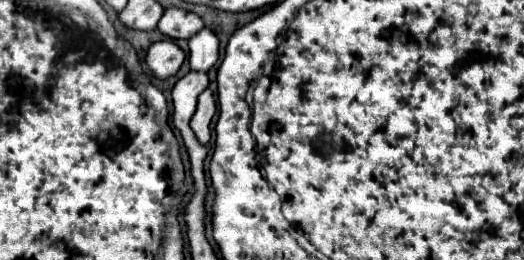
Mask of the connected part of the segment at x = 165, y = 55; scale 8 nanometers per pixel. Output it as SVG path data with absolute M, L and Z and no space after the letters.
M158 41L150 45L144 61L156 79L168 79L178 73L184 61L184 51L172 41Z

